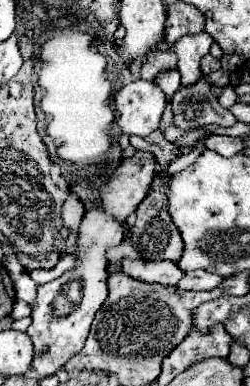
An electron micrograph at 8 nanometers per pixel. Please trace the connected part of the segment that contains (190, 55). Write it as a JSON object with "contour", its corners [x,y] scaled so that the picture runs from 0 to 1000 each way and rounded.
{"contour":[[[788,85],[788,91],[740,91],[700,106],[692,132],[716,137],[724,148],[724,220],[780,220],[780,210],[804,199],[796,158],[812,142],[836,137],[852,101],[828,85]]]}

